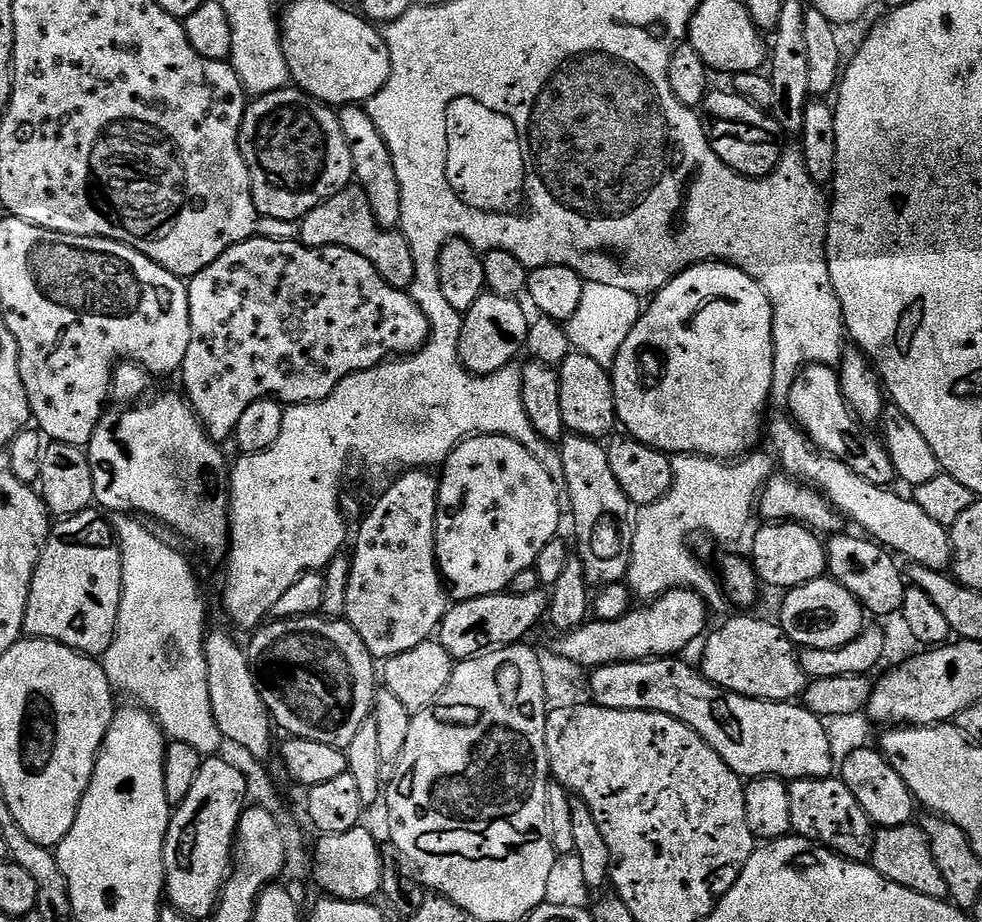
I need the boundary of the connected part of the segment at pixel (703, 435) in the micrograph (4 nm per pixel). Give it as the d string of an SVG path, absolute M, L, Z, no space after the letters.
M705 262L693 264L692 267L685 268L684 271L672 277L659 292L651 297L651 300L652 305L649 308L647 305L641 311L640 321L634 326L626 342L623 342L616 361L610 369L619 427L638 442L656 448L659 452L711 456L713 460L726 461L743 457L749 450L757 447L756 439L759 436L761 439L762 425L765 423L764 411L768 408L768 400L773 399L774 338L772 337L772 307L770 298L766 298L766 290L762 290L762 286L758 286L758 282L750 278L750 274L738 270L732 264Z

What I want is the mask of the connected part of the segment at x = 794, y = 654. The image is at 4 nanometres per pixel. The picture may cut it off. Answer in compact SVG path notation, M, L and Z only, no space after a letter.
M736 614L733 620L725 622L721 628L713 627L707 633L703 641L704 653L700 656L699 671L705 680L714 686L724 688L728 692L733 692L739 696L749 696L752 700L778 700L781 702L792 702L803 697L805 688L810 681L808 675L802 670L797 645L784 632L779 623L768 620L759 620L752 614Z

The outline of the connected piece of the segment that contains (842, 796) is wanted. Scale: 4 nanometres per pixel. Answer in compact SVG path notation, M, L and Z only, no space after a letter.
M839 778L826 780L794 780L788 784L790 794L790 818L792 832L804 836L813 844L837 852L845 860L868 862L872 859L872 847L876 832L871 820L858 806L858 798L846 790Z

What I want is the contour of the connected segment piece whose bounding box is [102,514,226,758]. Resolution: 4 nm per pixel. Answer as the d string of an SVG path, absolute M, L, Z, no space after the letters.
M116 514L111 517L110 523L113 532L116 533L116 543L120 546L120 557L122 558L122 598L120 599L120 609L118 610L118 622L116 623L116 633L109 646L103 654L102 663L104 672L108 676L108 681L114 686L125 688L133 696L135 703L139 707L147 708L156 721L160 724L160 729L164 731L165 737L172 742L186 742L186 746L194 746L201 757L211 758L221 751L220 747L226 744L222 730L214 716L212 702L210 700L210 686L208 685L208 663L204 657L204 641L206 639L206 627L204 623L208 620L208 608L204 605L204 596L200 593L200 580L196 577L196 572L192 569L192 564L183 556L180 548L166 546L165 542L160 541L154 534L151 527L139 524L139 519L133 518L128 514Z

